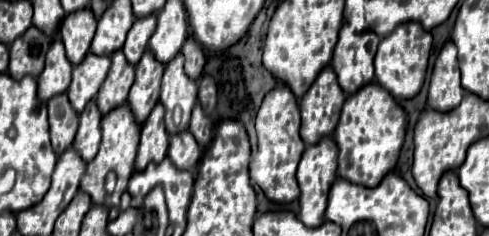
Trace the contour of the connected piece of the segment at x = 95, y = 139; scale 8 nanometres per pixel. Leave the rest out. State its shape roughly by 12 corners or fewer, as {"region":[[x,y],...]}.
{"region":[[95,99],[79,115],[73,147],[83,161],[97,155],[101,111]]}

